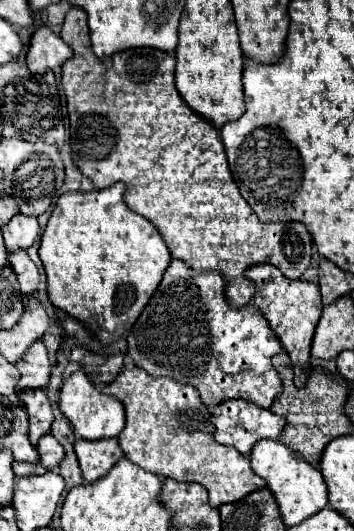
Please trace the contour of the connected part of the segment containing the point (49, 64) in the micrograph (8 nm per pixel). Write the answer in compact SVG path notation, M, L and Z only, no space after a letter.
M40 27L32 35L32 43L28 49L28 69L32 73L44 75L46 71L54 71L62 67L72 57L72 49L56 35L50 27Z

